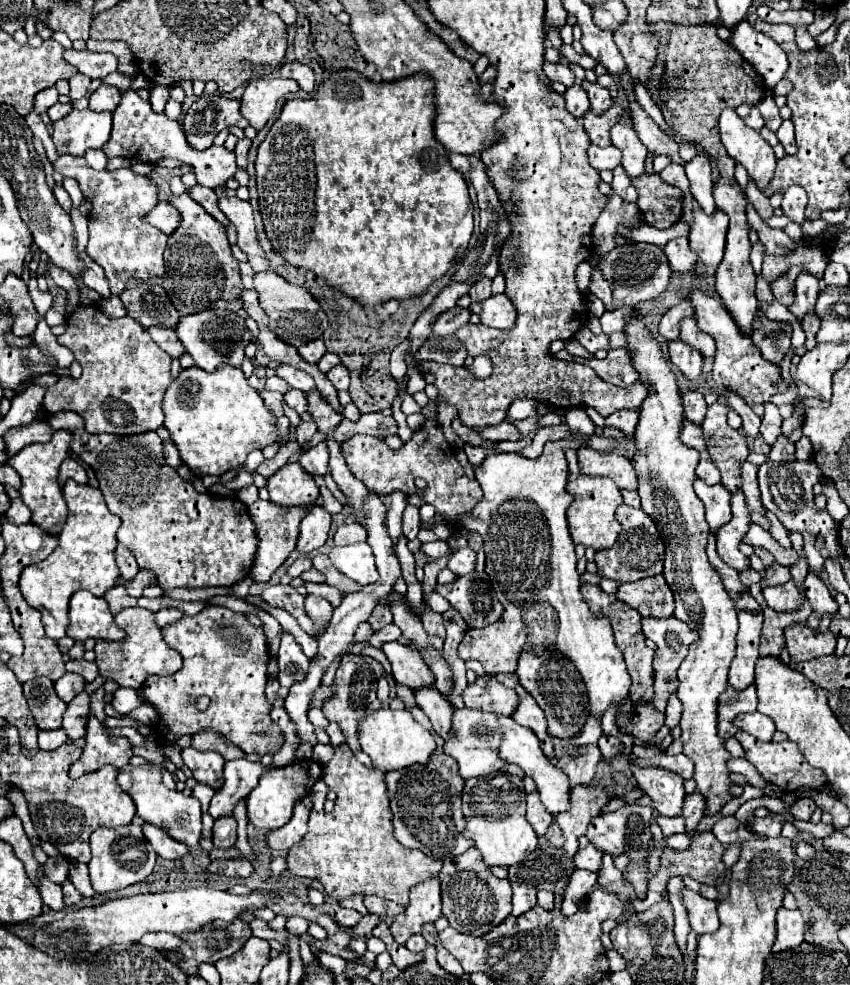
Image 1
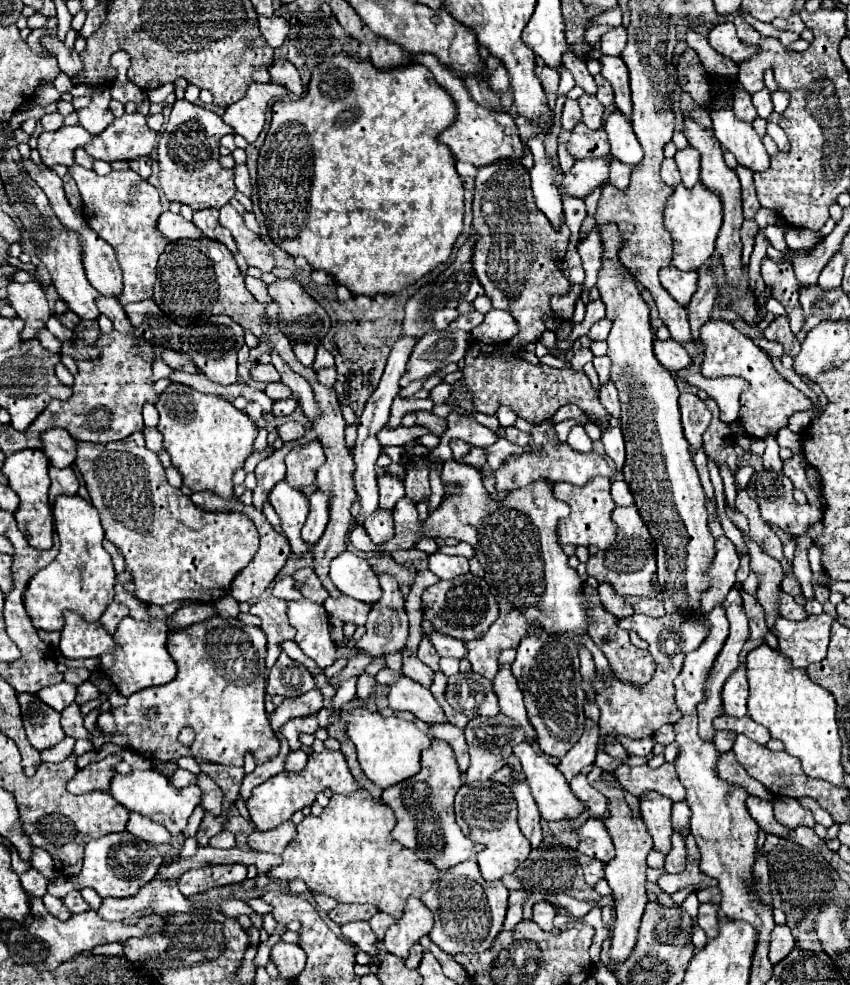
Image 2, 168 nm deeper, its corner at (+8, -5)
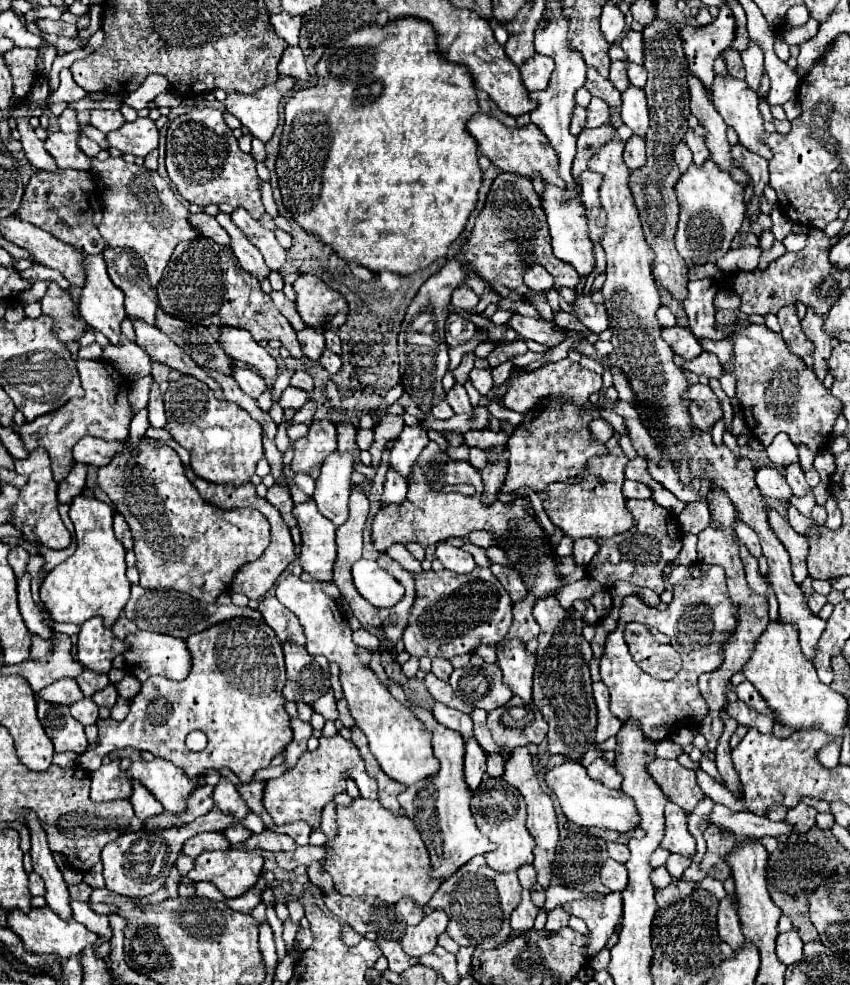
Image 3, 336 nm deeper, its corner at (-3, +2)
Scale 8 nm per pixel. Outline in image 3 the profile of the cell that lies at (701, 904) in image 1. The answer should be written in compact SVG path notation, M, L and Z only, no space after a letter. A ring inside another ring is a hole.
M731 879L725 881L725 891L727 891L727 897L719 901L719 911L717 911L717 931L719 931L719 937L731 945L731 949L739 949L745 943L745 937L741 933L737 911L731 903L731 897L735 891Z

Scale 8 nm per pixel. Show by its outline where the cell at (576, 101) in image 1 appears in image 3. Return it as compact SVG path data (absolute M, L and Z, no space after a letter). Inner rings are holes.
M575 105L575 111L571 115L571 127L569 127L569 131L573 135L579 135L583 131L583 127L585 127L585 121L587 121L587 109L581 107L581 105Z

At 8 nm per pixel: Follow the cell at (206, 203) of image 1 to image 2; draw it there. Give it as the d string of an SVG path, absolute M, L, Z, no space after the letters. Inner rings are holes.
M200 210L200 212L194 212L194 220L192 222L204 232L204 236L208 236L208 238L212 238L216 242L222 242L232 254L238 252L232 234L226 228L222 228L220 222L218 222L218 210Z

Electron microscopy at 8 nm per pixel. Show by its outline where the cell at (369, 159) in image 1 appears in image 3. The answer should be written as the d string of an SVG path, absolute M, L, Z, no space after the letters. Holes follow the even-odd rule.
M405 17L393 23L389 21L385 27L371 25L371 29L359 29L359 33L351 33L351 37L345 37L343 41L329 47L327 53L323 53L321 61L317 63L317 85L297 91L285 103L285 127L275 165L283 205L291 213L291 219L295 223L299 223L307 233L317 235L321 243L329 245L333 253L337 253L347 263L363 265L371 273L391 271L397 275L411 275L415 271L421 271L439 257L445 257L449 245L461 235L471 211L477 205L481 169L477 163L477 145L465 129L469 117L477 111L479 103L469 71L461 65L453 65L439 57L435 31L429 23L415 17Z

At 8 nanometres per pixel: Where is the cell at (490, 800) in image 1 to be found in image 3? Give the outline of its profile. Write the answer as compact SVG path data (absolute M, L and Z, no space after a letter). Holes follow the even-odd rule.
M489 775L483 777L481 785L475 789L475 795L471 801L471 813L477 829L497 845L495 851L485 855L491 869L499 873L509 873L509 871L517 871L525 863L533 863L535 841L525 827L525 817L527 817L525 799L503 777L489 777Z

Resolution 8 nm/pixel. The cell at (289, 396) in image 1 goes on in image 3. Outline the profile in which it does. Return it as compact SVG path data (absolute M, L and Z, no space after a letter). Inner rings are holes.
M287 387L287 389L283 391L283 395L281 395L279 405L281 405L283 409L299 409L299 407L303 407L307 401L309 401L309 395L307 395L303 389Z

